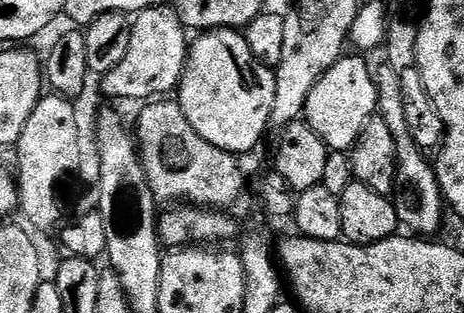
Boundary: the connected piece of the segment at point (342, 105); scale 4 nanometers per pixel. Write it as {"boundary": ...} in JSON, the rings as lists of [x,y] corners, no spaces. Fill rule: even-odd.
{"boundary":[[[359,54],[344,55],[327,71],[317,84],[313,86],[303,106],[305,123],[321,137],[328,149],[336,152],[346,153],[353,147],[359,137],[359,132],[365,126],[365,122],[369,122],[369,118],[376,115],[379,106],[379,85],[373,72],[371,76],[371,72],[367,69],[367,64],[363,60],[366,59]]]}

